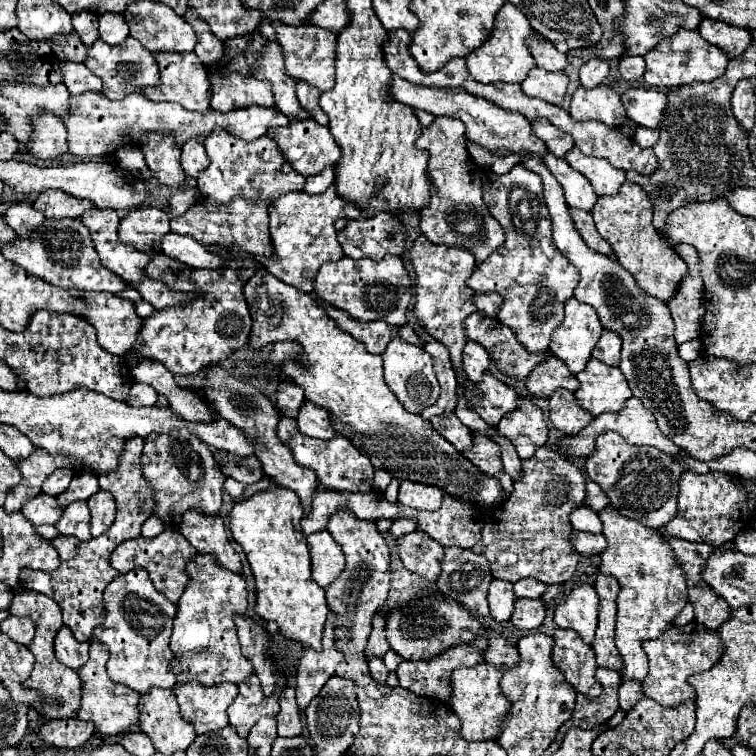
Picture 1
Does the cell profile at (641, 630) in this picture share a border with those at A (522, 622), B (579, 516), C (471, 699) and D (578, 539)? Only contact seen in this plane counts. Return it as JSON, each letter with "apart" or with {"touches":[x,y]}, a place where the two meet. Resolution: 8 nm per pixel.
{"A":"apart","B":{"touches":[600,522]},"C":"apart","D":{"touches":[606,543]}}

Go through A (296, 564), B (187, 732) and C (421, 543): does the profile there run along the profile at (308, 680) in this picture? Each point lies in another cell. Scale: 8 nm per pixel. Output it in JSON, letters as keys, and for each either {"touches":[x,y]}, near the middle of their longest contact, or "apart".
{"A":{"touches":[321,637]},"B":"apart","C":"apart"}

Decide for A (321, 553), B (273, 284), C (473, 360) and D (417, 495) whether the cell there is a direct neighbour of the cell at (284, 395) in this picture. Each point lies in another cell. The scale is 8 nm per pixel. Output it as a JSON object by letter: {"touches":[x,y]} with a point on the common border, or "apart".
{"A":"apart","B":{"touches":[297,385]},"C":"apart","D":"apart"}

